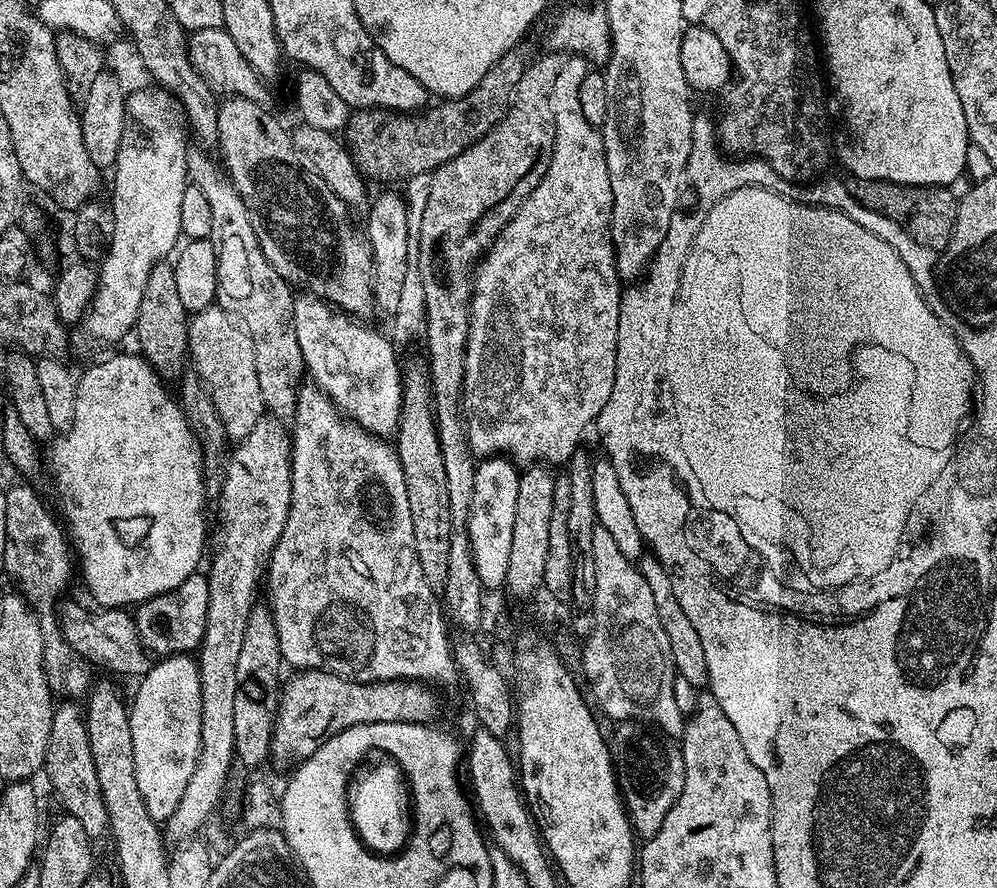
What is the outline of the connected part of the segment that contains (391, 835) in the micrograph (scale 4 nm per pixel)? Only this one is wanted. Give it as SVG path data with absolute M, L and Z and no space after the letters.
M387 752L386 758L377 760L373 768L368 768L367 759L348 768L348 776L344 776L344 820L348 820L348 832L352 832L352 840L360 844L364 856L392 864L392 860L412 852L412 840L416 840L416 828L420 828L420 800L416 800L412 772L404 768L404 760L396 752Z

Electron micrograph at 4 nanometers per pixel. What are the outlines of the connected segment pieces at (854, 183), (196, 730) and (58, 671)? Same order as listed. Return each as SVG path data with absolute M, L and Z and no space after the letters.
M852 178L847 181L850 194L866 210L874 210L890 222L898 222L902 230L906 230L908 237L918 242L923 248L942 250L950 242L950 234L954 234L954 222L958 214L958 196L952 193L948 186L931 188L930 186L910 186L909 184L895 184L885 180L862 180Z
M177 654L157 659L143 676L139 677L136 697L130 700L130 734L134 738L134 774L138 777L138 791L142 793L142 802L146 802L146 810L150 810L150 818L157 822L167 822L170 814L178 810L178 802L182 802L182 793L190 782L190 774L194 774L194 766L198 762L200 747L202 746L202 686L200 685L200 669L197 661L188 654Z
M28 484L11 485L6 494L6 504L8 541L2 568L16 579L15 587L32 605L32 611L40 620L44 643L44 673L48 679L48 687L57 697L79 701L87 697L94 683L94 675L92 676L93 669L88 661L72 649L70 642L66 642L58 619L58 601L65 595L64 587L72 576L72 568L74 572L74 560L70 555L65 529L56 525L56 520L52 517L51 510L44 505L43 498Z

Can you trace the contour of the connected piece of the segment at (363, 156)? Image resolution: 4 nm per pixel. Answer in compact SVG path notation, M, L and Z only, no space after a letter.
M524 42L515 44L509 52L502 54L502 58L498 58L498 62L494 62L494 66L486 70L482 82L478 82L478 86L474 86L474 90L470 90L464 96L441 99L436 102L436 105L433 103L415 114L389 112L383 108L361 108L353 111L349 115L348 124L344 127L342 136L346 141L347 151L352 153L352 161L356 163L356 169L360 171L361 176L369 181L399 180L399 182L405 182L414 178L415 175L435 172L437 168L450 162L450 158L458 158L462 150L474 146L474 142L482 139L511 108L518 82L522 82L522 74L528 69L530 63L526 45L527 43Z

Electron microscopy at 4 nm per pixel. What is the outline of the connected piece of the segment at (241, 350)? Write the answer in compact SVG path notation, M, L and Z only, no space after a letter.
M211 306L195 313L188 321L188 354L191 367L200 375L214 400L214 410L218 412L218 418L222 418L229 441L244 440L266 412L262 386L258 386L258 366L254 366L254 342L250 342L250 334L226 310Z

